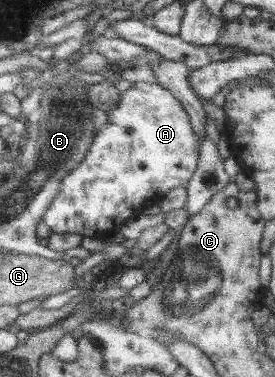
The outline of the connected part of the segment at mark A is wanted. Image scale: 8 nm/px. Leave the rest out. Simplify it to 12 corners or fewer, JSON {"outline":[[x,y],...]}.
{"outline":[[165,87],[108,111],[44,222],[111,239],[174,187],[190,217],[233,177]]}

